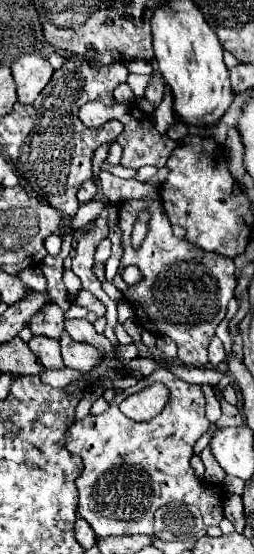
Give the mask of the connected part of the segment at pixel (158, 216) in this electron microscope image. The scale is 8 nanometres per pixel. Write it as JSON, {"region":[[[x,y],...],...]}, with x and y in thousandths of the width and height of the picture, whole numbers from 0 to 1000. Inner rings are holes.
{"region":[[[634,357],[618,361],[508,361],[469,372],[469,412],[484,419],[484,466],[445,513],[484,527],[492,542],[516,545],[531,556],[539,581],[563,596],[594,603],[642,603],[689,614],[705,628],[705,650],[728,661],[807,661],[815,650],[815,625],[846,603],[854,585],[886,574],[894,545],[917,538],[925,523],[925,477],[909,466],[823,458],[681,426],[673,401],[650,386]],[[555,375],[602,379],[602,394],[587,401],[579,430],[563,433],[547,451],[516,448],[516,415]],[[531,477],[555,487],[555,505],[524,516],[492,513],[484,487]]]}

